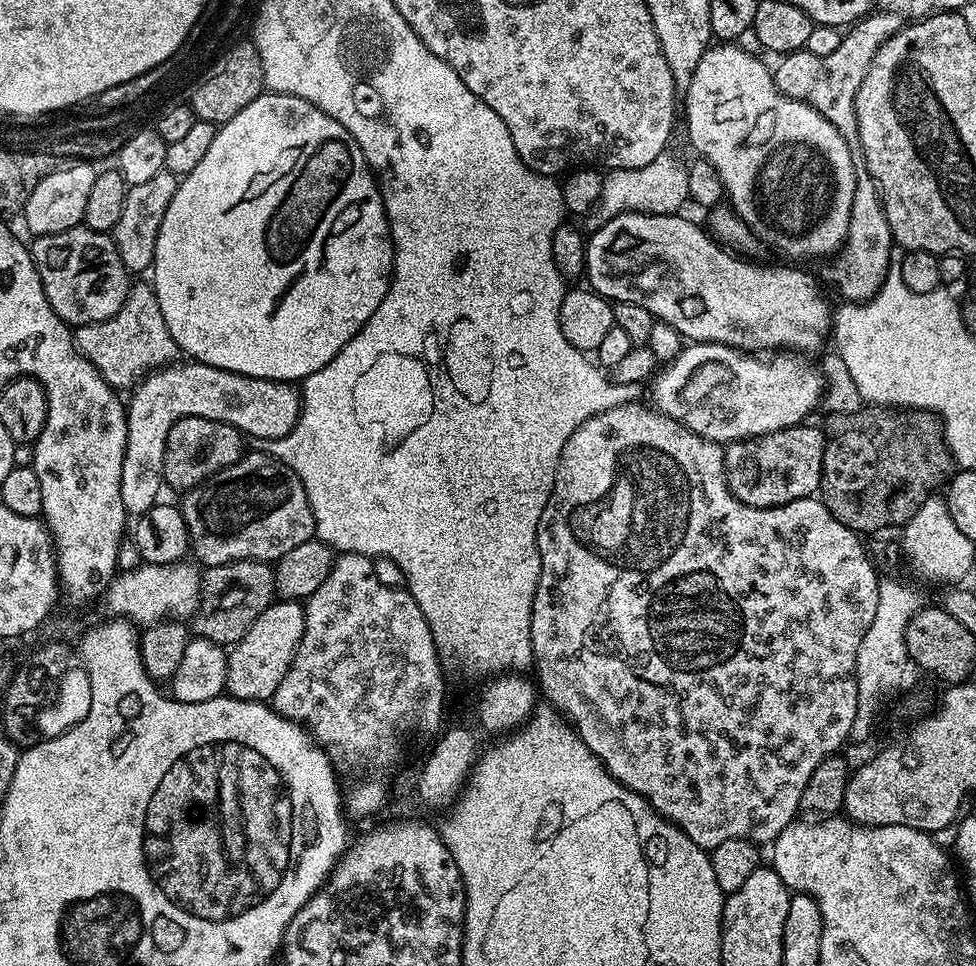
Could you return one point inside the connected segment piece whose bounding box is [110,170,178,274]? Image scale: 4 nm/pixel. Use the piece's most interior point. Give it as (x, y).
(136, 233)

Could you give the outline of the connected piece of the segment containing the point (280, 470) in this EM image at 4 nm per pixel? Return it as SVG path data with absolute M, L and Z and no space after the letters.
M263 451L251 452L241 456L238 462L234 462L234 466L215 472L210 479L183 493L182 511L188 527L190 552L193 557L197 556L195 559L201 565L208 568L233 564L239 560L275 562L290 554L294 546L302 546L302 542L313 539L316 535L310 498L306 498L306 490L298 474L294 474L290 466L286 466L275 456L269 456Z

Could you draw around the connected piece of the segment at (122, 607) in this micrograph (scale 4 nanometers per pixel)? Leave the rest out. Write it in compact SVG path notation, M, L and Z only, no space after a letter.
M195 563L145 564L129 572L120 572L108 586L102 604L116 618L127 618L137 626L149 626L160 621L187 621L200 608L202 572Z

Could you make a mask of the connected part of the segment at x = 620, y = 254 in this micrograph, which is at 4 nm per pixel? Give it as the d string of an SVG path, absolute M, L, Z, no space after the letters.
M622 213L621 216L614 217L613 220L606 222L596 232L587 237L584 245L584 276L586 284L593 292L604 297L609 302L621 304L622 302L634 302L634 306L642 306L650 310L650 314L656 320L669 323L680 335L692 342L702 344L725 344L731 348L741 349L749 354L760 354L763 348L768 350L791 350L796 354L813 354L824 344L824 339L829 339L832 330L833 309L828 309L828 304L824 301L824 296L820 293L820 288L816 285L816 280L808 272L803 272L803 267L788 266L792 268L762 268L750 264L749 259L741 258L733 254L727 247L721 246L703 227L700 228L692 220L687 220L683 214L673 214L659 216L654 213Z

